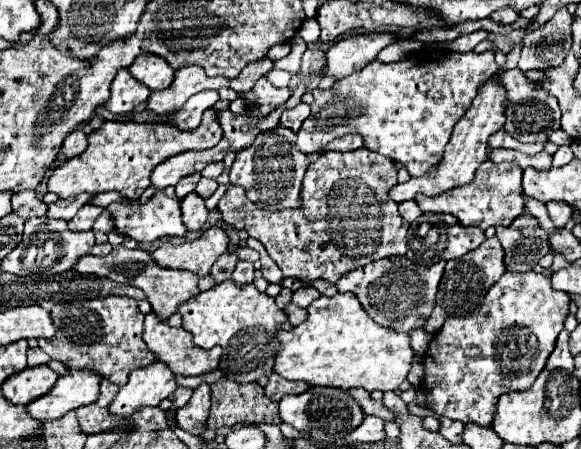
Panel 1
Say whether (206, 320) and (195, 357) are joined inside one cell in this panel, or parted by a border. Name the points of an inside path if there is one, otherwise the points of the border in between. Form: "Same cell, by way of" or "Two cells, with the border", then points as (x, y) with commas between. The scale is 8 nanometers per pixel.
Two cells, with the border (182, 327), (192, 334), (193, 340), (199, 348), (212, 349), (215, 346), (223, 348), (223, 357), (218, 368)

